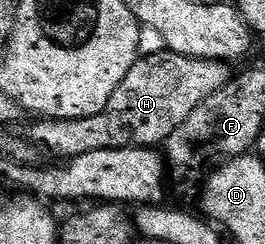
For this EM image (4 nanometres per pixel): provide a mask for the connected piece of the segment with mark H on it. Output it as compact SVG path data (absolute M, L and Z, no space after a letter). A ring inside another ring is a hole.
M168 51L142 56L131 67L131 71L127 71L127 79L123 79L123 83L115 87L115 95L111 95L107 107L103 107L99 115L91 115L87 119L75 119L74 121L34 120L34 125L29 129L30 138L28 137L28 140L38 150L46 149L47 152L61 157L57 159L78 157L87 151L99 151L100 149L147 149L164 146L165 140L179 127L183 127L183 119L187 119L187 115L191 115L191 111L199 107L199 103L211 99L211 95L215 95L219 87L229 82L231 76L229 69L230 66L223 61L195 59Z

